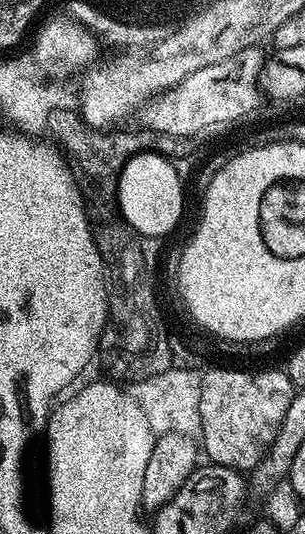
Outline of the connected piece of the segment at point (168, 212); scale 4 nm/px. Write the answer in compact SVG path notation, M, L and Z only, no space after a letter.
M158 152L132 156L118 178L118 208L123 222L146 237L162 237L174 230L184 211L184 189L177 167Z

